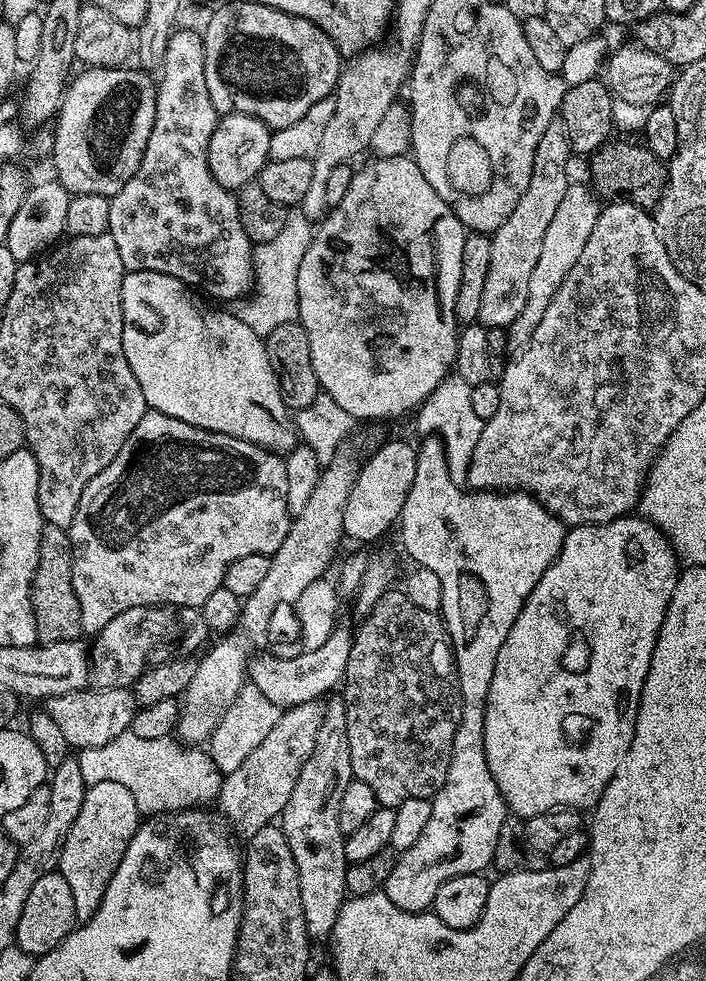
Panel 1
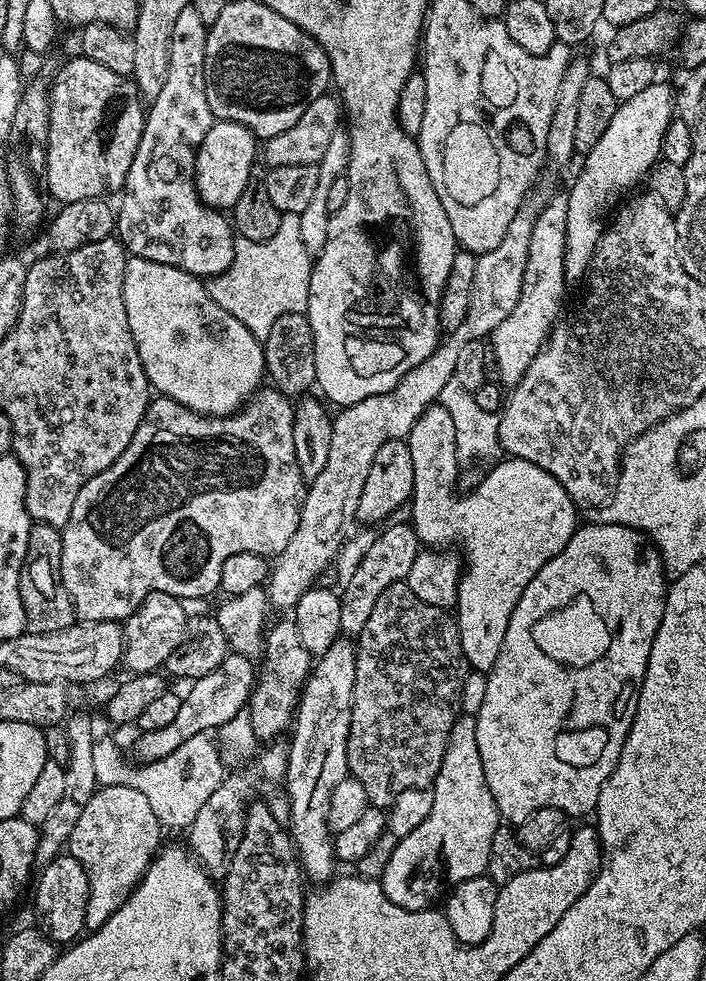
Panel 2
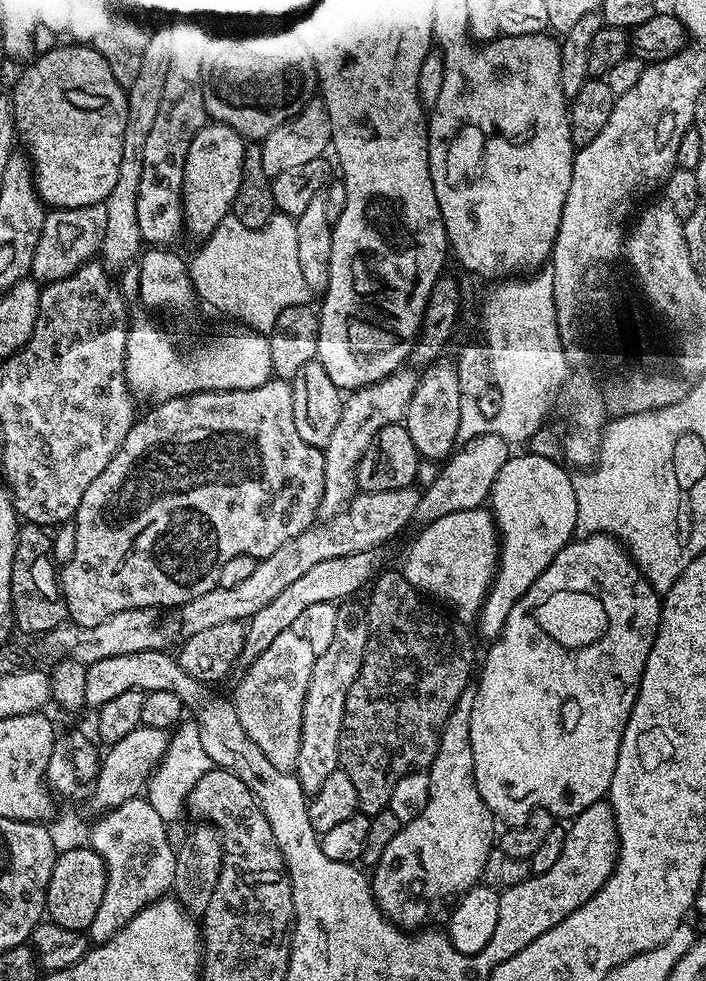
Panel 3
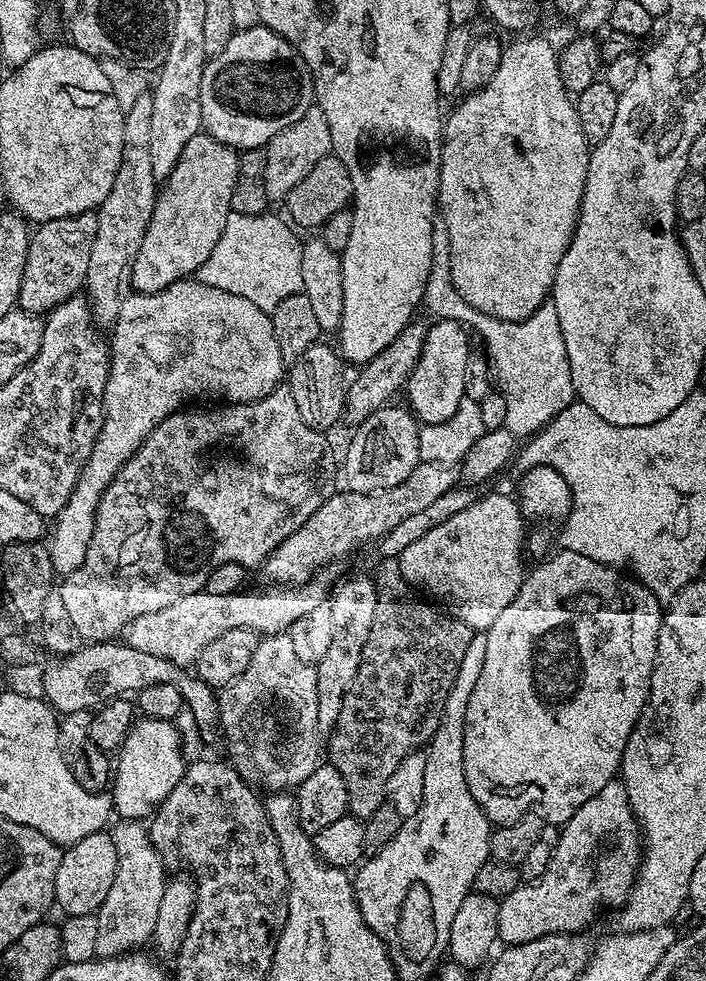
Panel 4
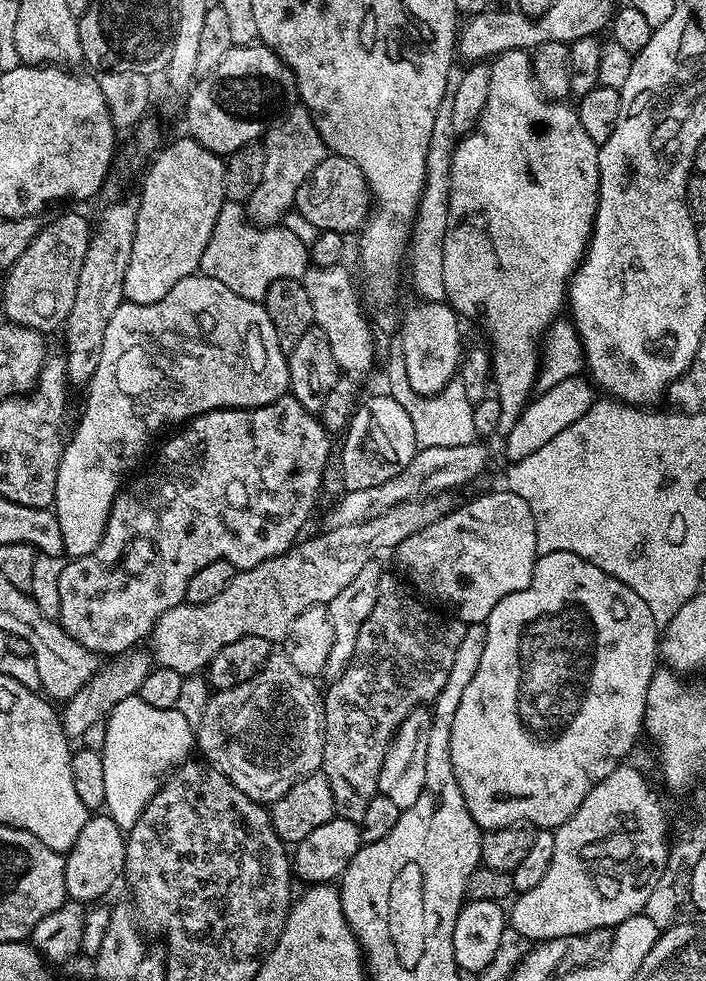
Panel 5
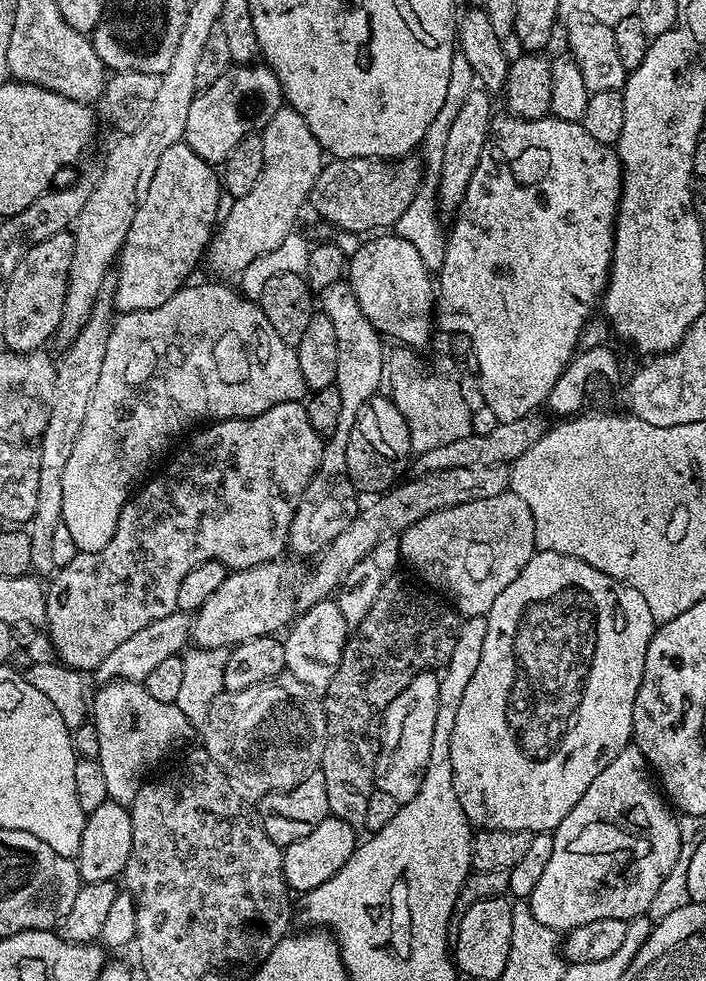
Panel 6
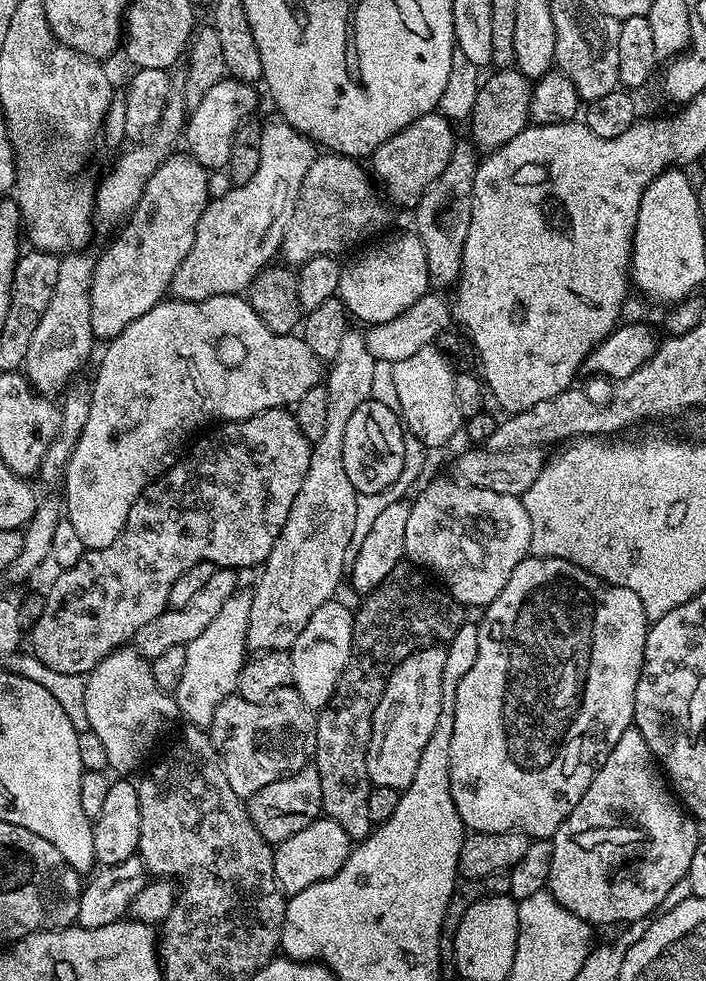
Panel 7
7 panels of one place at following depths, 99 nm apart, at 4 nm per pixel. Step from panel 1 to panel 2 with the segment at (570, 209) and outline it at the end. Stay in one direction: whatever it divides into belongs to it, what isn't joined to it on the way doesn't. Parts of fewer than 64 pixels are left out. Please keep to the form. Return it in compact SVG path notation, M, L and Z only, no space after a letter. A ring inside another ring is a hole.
M560 192L548 204L546 202L541 207L530 238L518 306L490 337L494 366L495 369L496 366L498 368L501 376L499 379L503 385L511 386L521 380L522 374L537 356L538 350L548 339L559 317L560 299L563 298L564 287L568 284L564 270L567 210L569 210L569 200L567 193L564 192Z

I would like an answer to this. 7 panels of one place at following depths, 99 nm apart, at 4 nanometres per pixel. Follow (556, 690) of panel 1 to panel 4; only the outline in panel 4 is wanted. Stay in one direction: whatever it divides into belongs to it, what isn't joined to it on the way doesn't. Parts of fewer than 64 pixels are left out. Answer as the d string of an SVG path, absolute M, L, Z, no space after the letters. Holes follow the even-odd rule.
M563 550L553 551L547 558L541 559L536 569L529 571L524 577L524 584L518 590L514 602L498 614L494 626L490 626L484 640L484 661L480 664L480 673L472 684L472 693L468 696L468 705L464 708L464 769L466 770L466 786L470 786L470 794L474 794L474 802L485 812L493 825L509 824L522 814L538 809L541 816L549 824L563 826L568 819L602 786L617 779L620 771L620 759L624 757L626 742L638 722L648 700L650 690L650 674L656 665L658 650L658 634L662 619L662 601L640 581L614 568L607 568L602 562L594 562L594 558L585 558L583 554L574 554Z

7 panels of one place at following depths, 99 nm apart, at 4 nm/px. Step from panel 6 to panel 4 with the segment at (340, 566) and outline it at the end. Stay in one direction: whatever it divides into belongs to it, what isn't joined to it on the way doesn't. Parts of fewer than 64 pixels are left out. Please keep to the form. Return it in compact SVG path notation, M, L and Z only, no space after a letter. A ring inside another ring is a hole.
M312 578L299 586L289 588L268 586L265 592L195 592L162 610L154 610L150 614L134 618L134 622L130 622L126 629L126 642L134 646L134 650L154 654L154 658L166 658L166 662L192 666L195 665L198 654L202 654L202 649L209 642L214 642L218 634L226 634L226 630L249 628L261 637L287 633L292 624L302 618L302 614L310 614L314 606L325 603L330 588L316 579Z

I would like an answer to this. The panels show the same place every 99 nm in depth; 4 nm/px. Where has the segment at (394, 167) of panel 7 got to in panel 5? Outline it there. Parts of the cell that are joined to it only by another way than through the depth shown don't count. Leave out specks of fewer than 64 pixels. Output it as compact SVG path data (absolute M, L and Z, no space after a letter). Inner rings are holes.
M328 154L322 162L318 162L318 166L314 166L314 170L310 170L306 182L298 186L294 212L310 227L316 228L317 233L349 234L348 232L359 233L363 229L365 222L368 221L368 213L373 207L372 191L364 181L362 170L358 170L358 166L354 166L354 162L346 158Z

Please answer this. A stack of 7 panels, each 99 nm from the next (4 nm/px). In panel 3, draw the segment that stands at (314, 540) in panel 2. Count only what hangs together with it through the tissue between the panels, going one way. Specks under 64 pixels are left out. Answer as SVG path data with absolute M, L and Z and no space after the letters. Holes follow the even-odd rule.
M397 370L377 384L356 388L345 399L342 414L338 417L336 428L330 434L330 442L326 442L322 450L326 482L320 499L321 517L338 515L357 496L356 470L360 467L360 460L366 454L368 447L376 441L376 436L382 429L391 424L401 423L407 416L417 383L418 376L415 371Z

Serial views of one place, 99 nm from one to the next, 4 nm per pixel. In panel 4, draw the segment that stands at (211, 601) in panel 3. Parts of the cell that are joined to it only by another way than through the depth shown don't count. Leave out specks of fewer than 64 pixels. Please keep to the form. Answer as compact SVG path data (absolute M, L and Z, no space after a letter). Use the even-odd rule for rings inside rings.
M423 463L406 478L406 482L398 482L398 486L390 486L381 492L350 492L337 491L286 542L282 542L268 555L262 565L262 572L269 576L276 586L296 586L307 581L313 575L315 568L336 560L347 554L351 548L364 544L367 540L377 541L398 522L410 518L410 514L420 512L425 506L431 506L436 499L442 498L446 490L457 487L458 472L450 464ZM312 572L312 573L311 573Z

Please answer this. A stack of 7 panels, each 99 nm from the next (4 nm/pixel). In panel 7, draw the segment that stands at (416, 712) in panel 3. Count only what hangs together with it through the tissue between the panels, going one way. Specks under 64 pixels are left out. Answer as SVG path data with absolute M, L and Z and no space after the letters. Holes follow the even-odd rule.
M401 562L398 566L394 566L394 570L390 570L390 574L382 578L377 588L367 593L361 600L364 601L361 602L360 609L357 607L354 612L352 657L342 678L338 678L338 686L330 702L324 708L319 709L316 717L316 754L314 757L318 778L322 778L323 815L329 820L338 822L338 826L342 826L342 830L346 830L346 834L354 842L365 840L374 827L366 803L366 798L370 798L370 790L374 787L366 770L366 754L374 710L386 690L386 682L390 674L414 649L431 648L441 642L452 640L454 634L458 634L458 630L466 622L465 605L459 604L447 590L433 583L417 565L411 562Z

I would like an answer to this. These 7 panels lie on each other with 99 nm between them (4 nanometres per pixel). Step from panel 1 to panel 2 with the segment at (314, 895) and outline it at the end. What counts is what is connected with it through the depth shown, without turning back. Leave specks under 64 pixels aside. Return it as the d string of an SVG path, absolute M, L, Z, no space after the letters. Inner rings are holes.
M348 638L338 639L324 656L315 661L304 683L296 705L294 727L290 732L292 742L287 745L288 768L284 780L288 784L286 795L290 802L290 835L303 871L307 875L309 872L317 876L320 882L333 879L337 871L335 868L338 868L336 851L332 845L334 836L328 831L328 815L334 786L338 786L338 782L349 775L348 735L355 677L355 643Z

